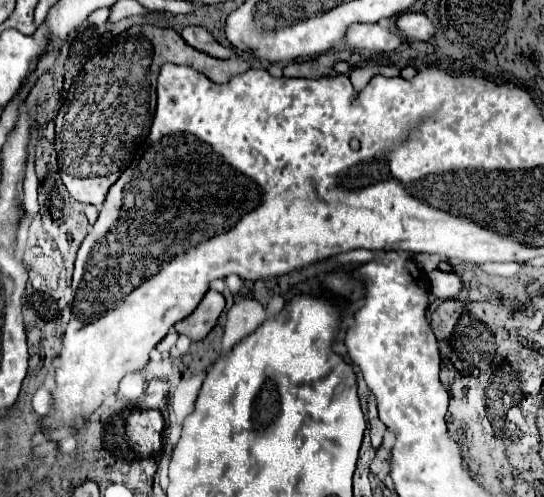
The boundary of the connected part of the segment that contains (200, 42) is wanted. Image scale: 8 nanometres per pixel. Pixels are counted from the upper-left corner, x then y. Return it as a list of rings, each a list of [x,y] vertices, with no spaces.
[[[187,26],[187,28],[183,28],[181,36],[183,36],[183,40],[185,40],[189,46],[193,46],[193,48],[197,48],[197,50],[201,50],[201,52],[207,52],[207,54],[211,54],[211,56],[215,56],[215,58],[229,58],[229,56],[235,52],[233,48],[219,44],[219,42],[211,36],[211,32],[205,30],[203,26]]]

